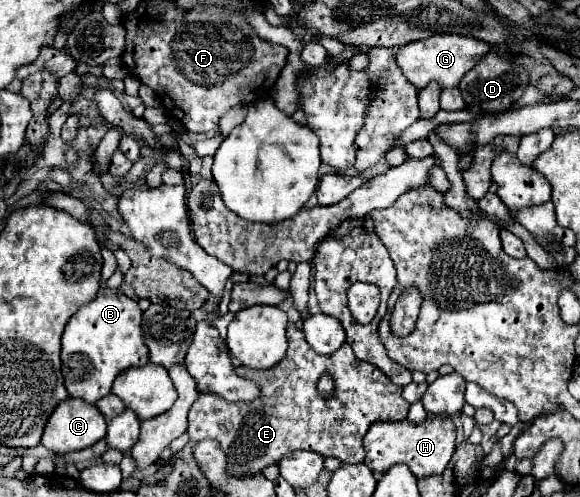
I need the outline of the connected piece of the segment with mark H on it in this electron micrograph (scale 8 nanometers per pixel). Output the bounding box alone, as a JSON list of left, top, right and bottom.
[363,416,455,478]

